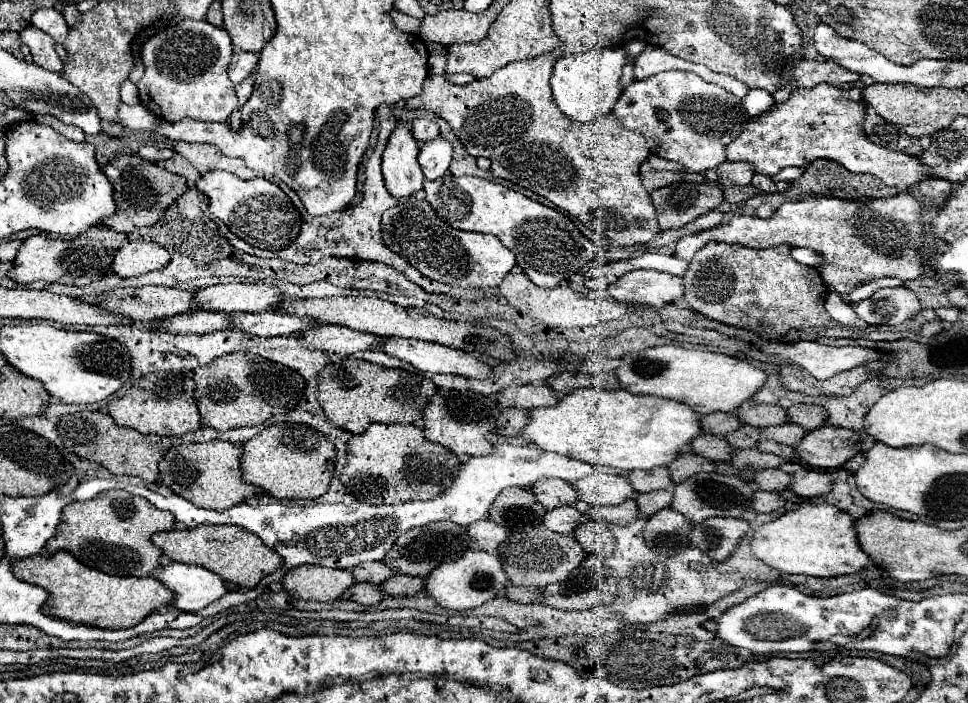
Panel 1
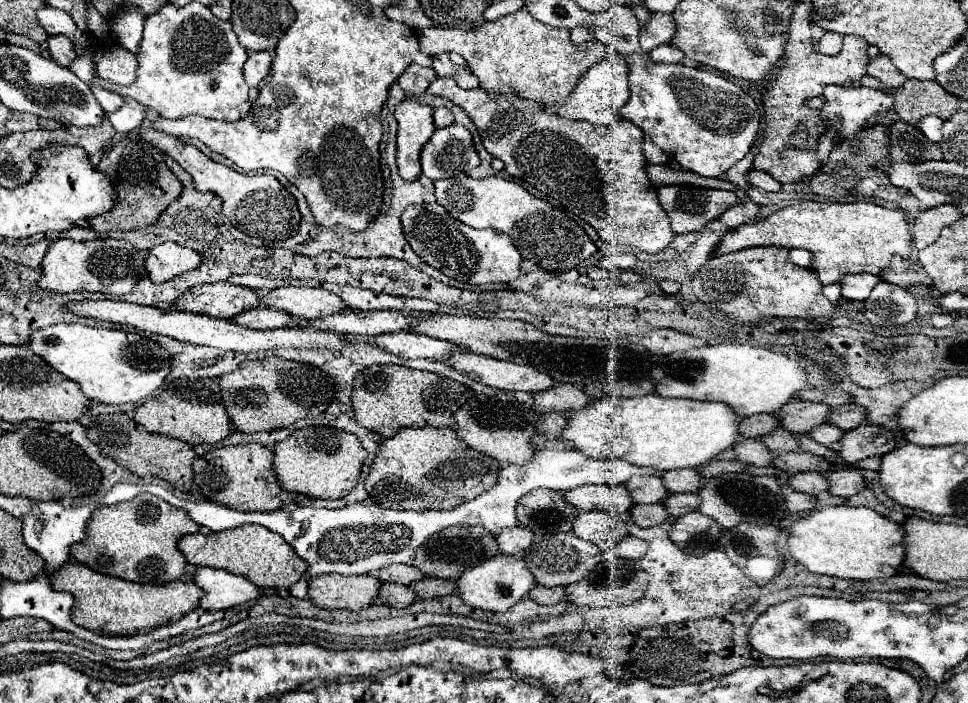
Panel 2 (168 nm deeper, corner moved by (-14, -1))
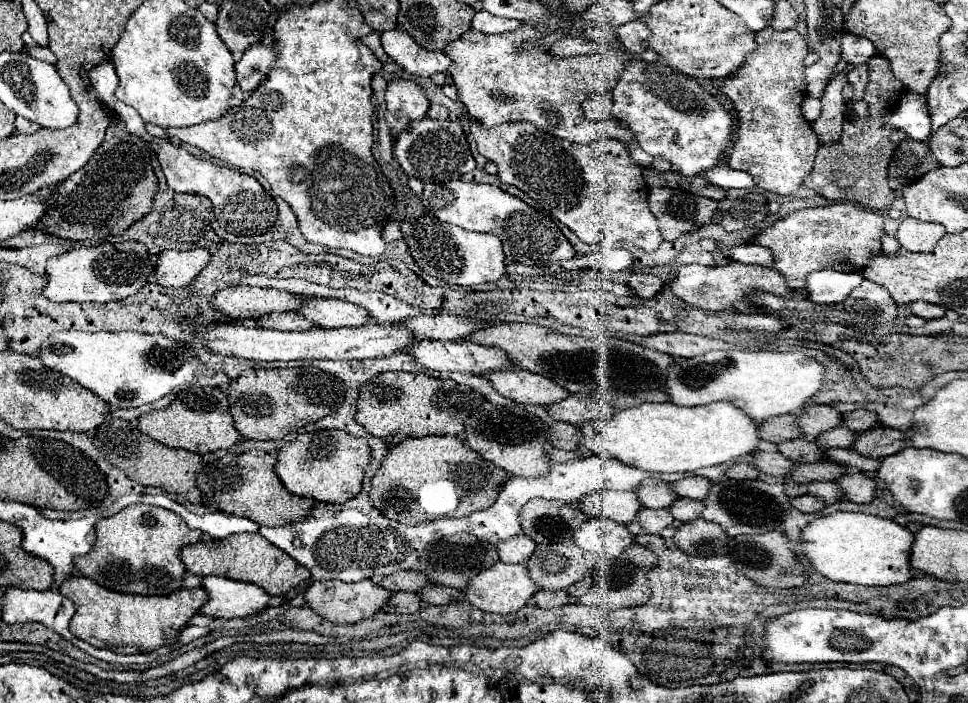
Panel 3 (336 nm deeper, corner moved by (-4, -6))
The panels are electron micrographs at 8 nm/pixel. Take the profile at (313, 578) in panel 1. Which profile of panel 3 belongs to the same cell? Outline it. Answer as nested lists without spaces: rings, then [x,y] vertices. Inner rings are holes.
[[[370,579],[356,581],[356,583],[344,583],[344,581],[316,581],[306,591],[306,603],[312,611],[316,611],[320,617],[332,621],[332,623],[358,623],[366,617],[372,617],[378,613],[390,597],[390,591],[374,585]]]

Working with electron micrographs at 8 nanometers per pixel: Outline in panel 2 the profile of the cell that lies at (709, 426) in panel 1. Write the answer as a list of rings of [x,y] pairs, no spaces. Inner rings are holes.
[[[756,414],[756,416],[742,418],[740,422],[740,434],[744,438],[762,438],[774,432],[776,428],[780,428],[780,420],[774,414]]]

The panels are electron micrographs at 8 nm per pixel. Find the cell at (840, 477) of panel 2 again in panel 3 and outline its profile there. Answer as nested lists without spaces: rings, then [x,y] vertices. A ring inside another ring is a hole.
[[[864,473],[842,475],[836,479],[836,485],[842,489],[844,497],[854,503],[870,503],[876,489],[876,481]]]

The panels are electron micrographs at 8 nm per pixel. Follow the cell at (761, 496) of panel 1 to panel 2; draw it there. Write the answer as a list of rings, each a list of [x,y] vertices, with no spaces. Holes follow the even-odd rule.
[[[790,492],[788,494],[788,512],[802,512],[802,510],[814,510],[816,498],[804,492]]]

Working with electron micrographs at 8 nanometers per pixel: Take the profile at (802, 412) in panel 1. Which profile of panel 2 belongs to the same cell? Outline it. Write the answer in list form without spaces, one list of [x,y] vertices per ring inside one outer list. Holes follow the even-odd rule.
[[[844,404],[844,406],[832,408],[832,414],[830,414],[828,422],[838,426],[840,430],[848,432],[852,428],[858,428],[858,426],[866,424],[868,422],[868,414],[866,414],[866,408],[862,408],[858,404]]]

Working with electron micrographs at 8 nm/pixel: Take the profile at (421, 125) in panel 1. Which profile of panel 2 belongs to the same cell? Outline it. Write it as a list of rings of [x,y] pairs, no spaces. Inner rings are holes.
[[[436,108],[434,110],[434,124],[436,124],[436,128],[444,128],[444,126],[454,124],[452,112],[448,108]]]

